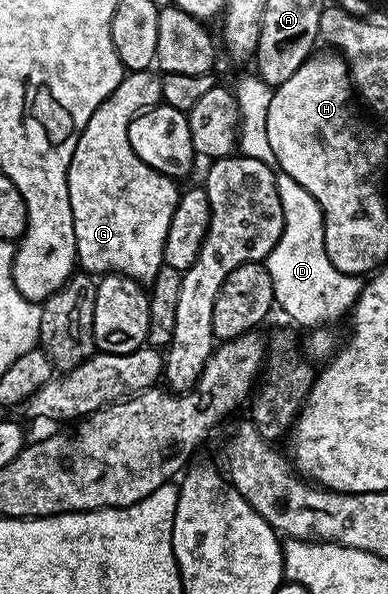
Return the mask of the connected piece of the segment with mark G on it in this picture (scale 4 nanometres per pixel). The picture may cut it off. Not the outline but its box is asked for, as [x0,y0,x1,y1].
[68,71,181,285]

